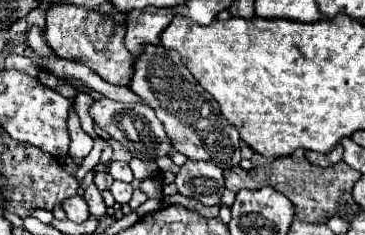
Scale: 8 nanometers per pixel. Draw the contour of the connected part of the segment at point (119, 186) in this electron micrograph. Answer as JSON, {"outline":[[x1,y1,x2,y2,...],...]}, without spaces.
{"outline":[[114,180,112,186,110,186,110,192,112,192,112,196,116,198,118,204,126,204,126,202,130,202,134,188,132,188,130,184,126,184,126,182,118,182,118,180]]}

